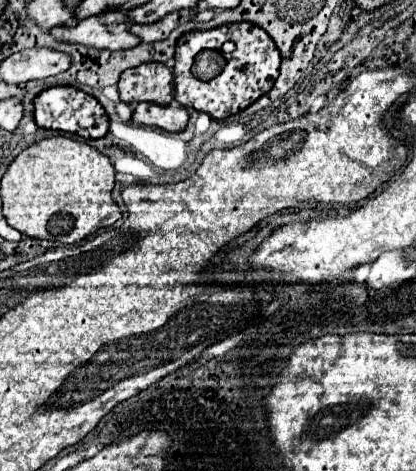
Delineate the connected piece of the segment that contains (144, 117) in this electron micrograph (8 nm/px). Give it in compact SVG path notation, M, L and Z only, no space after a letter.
M139 103L133 121L139 125L151 125L165 129L169 133L179 133L187 127L189 111L183 105L171 103L171 105L157 105L157 103Z

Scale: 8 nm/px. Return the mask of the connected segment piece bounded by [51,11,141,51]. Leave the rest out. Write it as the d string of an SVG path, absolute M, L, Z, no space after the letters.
M105 11L89 21L81 19L75 27L53 27L51 35L59 41L81 43L97 49L129 49L141 43L137 35L127 31L129 23L123 11Z

